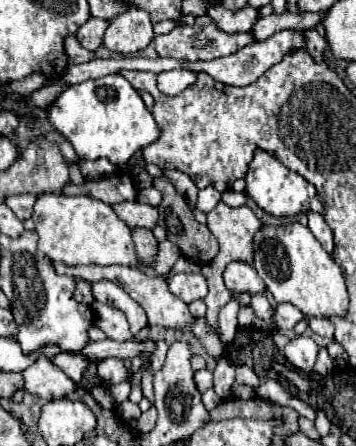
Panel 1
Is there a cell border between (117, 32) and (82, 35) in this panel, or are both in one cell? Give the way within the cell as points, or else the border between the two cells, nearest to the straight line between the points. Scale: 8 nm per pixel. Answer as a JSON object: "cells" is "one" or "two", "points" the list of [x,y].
{"cells":"two","points":[[102,44],[103,36],[105,35],[107,28],[109,27],[110,21]]}

